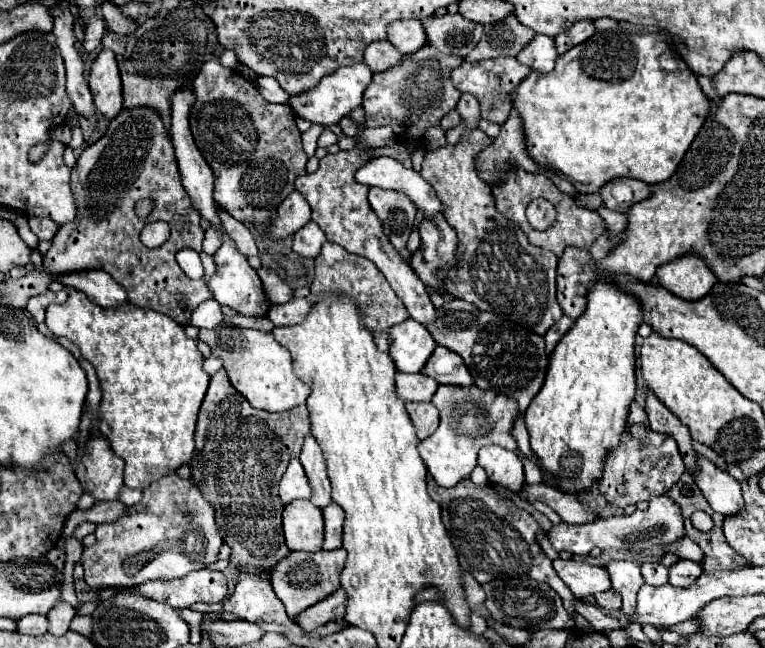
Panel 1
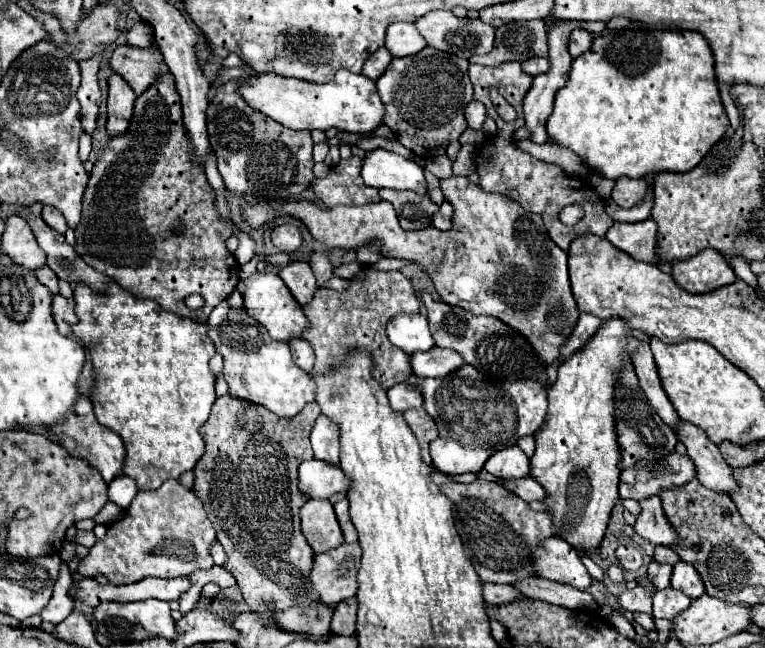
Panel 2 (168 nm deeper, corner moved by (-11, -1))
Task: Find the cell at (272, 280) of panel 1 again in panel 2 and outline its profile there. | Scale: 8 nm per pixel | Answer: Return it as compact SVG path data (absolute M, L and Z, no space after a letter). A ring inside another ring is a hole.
M292 262L280 270L280 278L290 288L292 296L298 300L298 304L306 306L314 292L316 292L316 278L312 274L312 268L308 262Z

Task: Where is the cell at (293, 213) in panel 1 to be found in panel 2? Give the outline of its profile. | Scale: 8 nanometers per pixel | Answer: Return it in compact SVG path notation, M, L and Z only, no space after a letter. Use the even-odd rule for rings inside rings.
M286 224L280 228L272 230L272 244L280 250L280 252L294 252L300 244L302 244L302 236L300 230L294 224Z

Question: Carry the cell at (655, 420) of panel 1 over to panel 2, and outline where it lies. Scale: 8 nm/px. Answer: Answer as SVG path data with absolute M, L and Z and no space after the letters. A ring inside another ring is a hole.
M640 342L638 350L632 354L632 364L636 370L636 376L640 380L640 386L644 390L644 394L648 396L648 402L654 406L654 410L660 414L660 418L668 424L668 426L676 426L678 424L678 414L674 410L674 406L670 404L660 378L658 378L658 370L650 352L648 342Z

